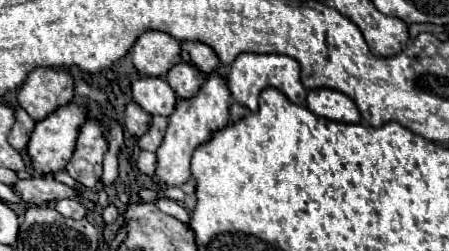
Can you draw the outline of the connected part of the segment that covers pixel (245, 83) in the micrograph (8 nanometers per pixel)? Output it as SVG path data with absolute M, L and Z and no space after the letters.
M241 53L241 55L233 61L233 65L231 65L227 83L229 83L229 89L231 89L233 99L237 99L239 103L243 103L243 105L249 107L251 111L257 109L259 93L261 93L265 87L277 87L277 89L283 91L283 93L289 97L289 101L295 103L295 105L305 105L305 97L307 97L307 91L305 91L305 87L303 87L303 83L301 83L299 63L297 63L293 57L279 55L279 53L273 53L273 55Z

